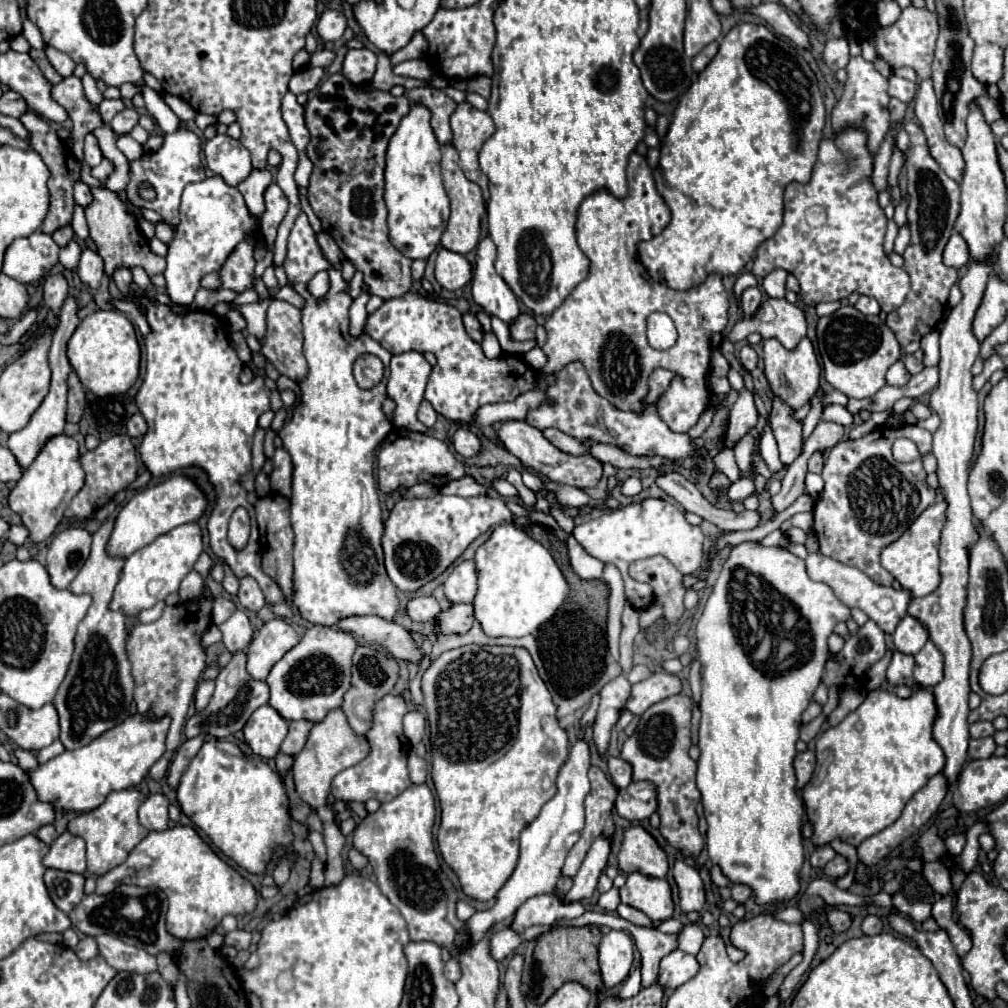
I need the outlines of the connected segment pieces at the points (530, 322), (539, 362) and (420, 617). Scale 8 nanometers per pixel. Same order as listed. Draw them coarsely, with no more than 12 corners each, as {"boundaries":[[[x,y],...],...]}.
{"boundaries":[[[519,313],[509,323],[511,339],[535,338],[536,321],[529,313]],[[541,347],[525,353],[533,369],[543,369],[547,357]],[[413,597],[407,601],[411,621],[433,623],[441,611],[431,597]]]}

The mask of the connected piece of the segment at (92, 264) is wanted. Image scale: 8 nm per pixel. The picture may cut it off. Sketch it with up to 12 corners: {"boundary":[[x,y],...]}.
{"boundary":[[85,247],[79,259],[79,277],[97,289],[103,261],[95,249]]}

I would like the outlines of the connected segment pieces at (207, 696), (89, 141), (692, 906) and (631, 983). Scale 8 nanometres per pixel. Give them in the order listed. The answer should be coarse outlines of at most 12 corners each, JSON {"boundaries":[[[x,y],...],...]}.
{"boundaries":[[[201,681],[195,691],[195,711],[205,711],[213,697],[213,681]],[[95,135],[85,137],[85,161],[89,167],[101,163]],[[675,861],[672,873],[679,885],[681,909],[701,911],[705,885],[699,871]],[[641,967],[629,973],[619,997],[633,997],[641,989]]]}

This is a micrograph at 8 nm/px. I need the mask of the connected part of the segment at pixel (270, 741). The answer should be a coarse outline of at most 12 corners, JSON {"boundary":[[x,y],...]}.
{"boundary":[[259,707],[243,727],[261,757],[275,757],[287,737],[287,721]]}

